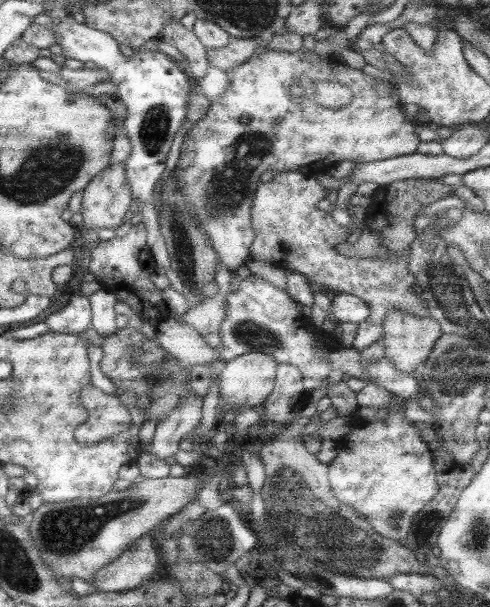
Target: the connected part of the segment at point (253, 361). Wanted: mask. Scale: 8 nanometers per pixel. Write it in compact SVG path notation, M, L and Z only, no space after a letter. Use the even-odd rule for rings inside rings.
M243 353L227 360L218 375L219 397L221 413L239 413L248 408L259 407L261 402L269 395L274 385L275 368L277 361L265 353Z

